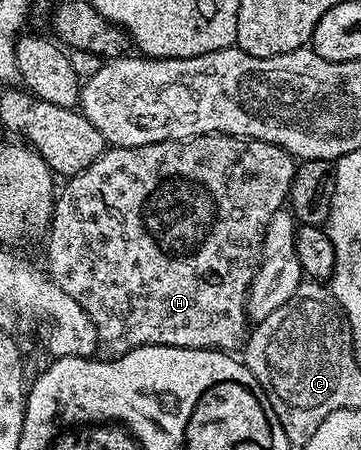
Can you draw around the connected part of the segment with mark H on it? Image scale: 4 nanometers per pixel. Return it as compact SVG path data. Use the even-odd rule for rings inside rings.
M202 134L199 138L190 138L179 142L155 142L154 144L142 144L141 146L118 146L105 149L104 153L96 158L94 164L90 164L80 174L71 175L64 186L64 191L59 191L52 207L52 221L47 231L48 238L48 270L52 283L66 296L70 296L86 312L86 316L92 321L96 329L96 337L101 343L117 342L120 348L133 346L185 346L191 350L222 350L236 352L243 347L250 333L250 319L248 317L248 289L252 283L252 277L256 275L256 267L260 265L260 247L264 244L266 224L270 224L270 216L278 212L285 205L288 189L292 187L292 181L296 175L297 159L280 146L269 142L263 142L257 138L235 138L229 134Z

